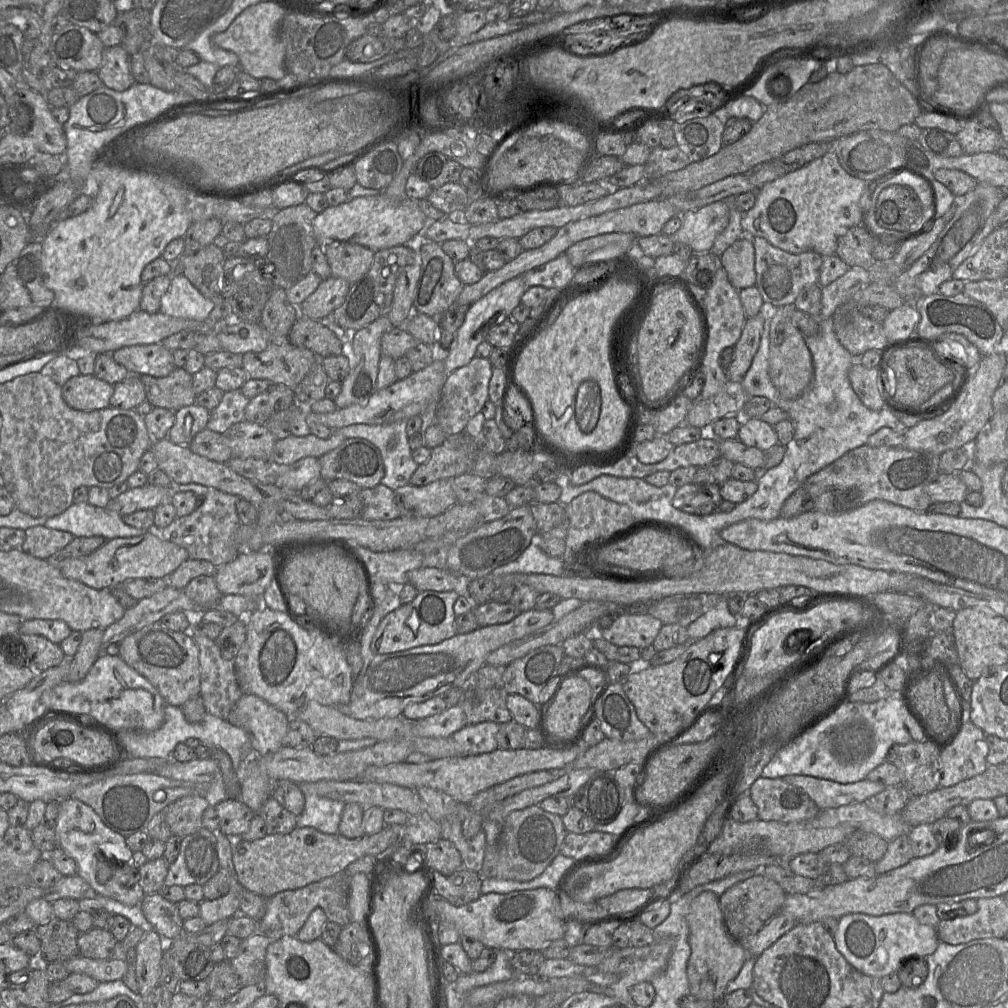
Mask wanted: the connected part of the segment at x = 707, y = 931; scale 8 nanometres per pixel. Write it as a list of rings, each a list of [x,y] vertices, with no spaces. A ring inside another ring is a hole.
[[[704,891],[690,904],[686,915],[689,927],[688,941],[691,948],[687,975],[690,994],[706,1001],[721,1003],[726,995],[728,983],[737,977],[748,953],[729,935],[718,898],[713,892]]]

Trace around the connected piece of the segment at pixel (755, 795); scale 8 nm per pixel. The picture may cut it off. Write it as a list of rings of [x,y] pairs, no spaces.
[[[757,778],[748,794],[764,821],[800,822],[815,817],[820,809],[804,790],[783,778]]]

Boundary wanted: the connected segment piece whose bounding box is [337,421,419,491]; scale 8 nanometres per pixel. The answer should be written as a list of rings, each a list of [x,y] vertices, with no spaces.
[[[406,421],[389,425],[357,423],[337,430],[346,439],[366,439],[379,449],[385,471],[381,484],[393,491],[409,484],[411,476],[419,465],[412,457],[413,451],[408,443]]]

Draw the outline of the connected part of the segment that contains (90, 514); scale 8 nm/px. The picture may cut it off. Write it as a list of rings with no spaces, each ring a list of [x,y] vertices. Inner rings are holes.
[[[87,502],[73,503],[61,514],[47,518],[44,526],[66,531],[74,537],[101,536],[106,540],[140,536],[147,532],[127,525],[118,512]]]

